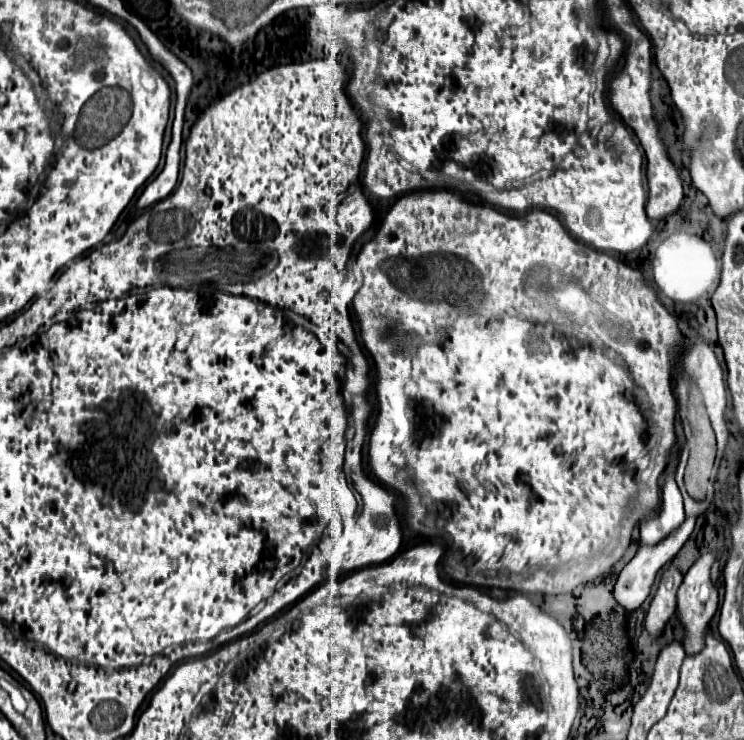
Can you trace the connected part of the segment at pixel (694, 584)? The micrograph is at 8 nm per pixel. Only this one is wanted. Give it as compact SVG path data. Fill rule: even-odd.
M704 554L684 576L684 582L678 590L678 620L684 630L682 636L682 646L686 654L698 654L704 648L704 638L706 638L706 628L712 616L716 614L718 608L718 592L710 580L710 566L714 562L714 554Z

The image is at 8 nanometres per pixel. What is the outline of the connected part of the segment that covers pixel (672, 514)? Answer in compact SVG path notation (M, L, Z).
M666 474L664 488L662 488L662 504L660 512L640 524L640 538L642 544L658 544L668 534L672 534L684 520L684 506L682 506L682 494L674 482L674 474Z

